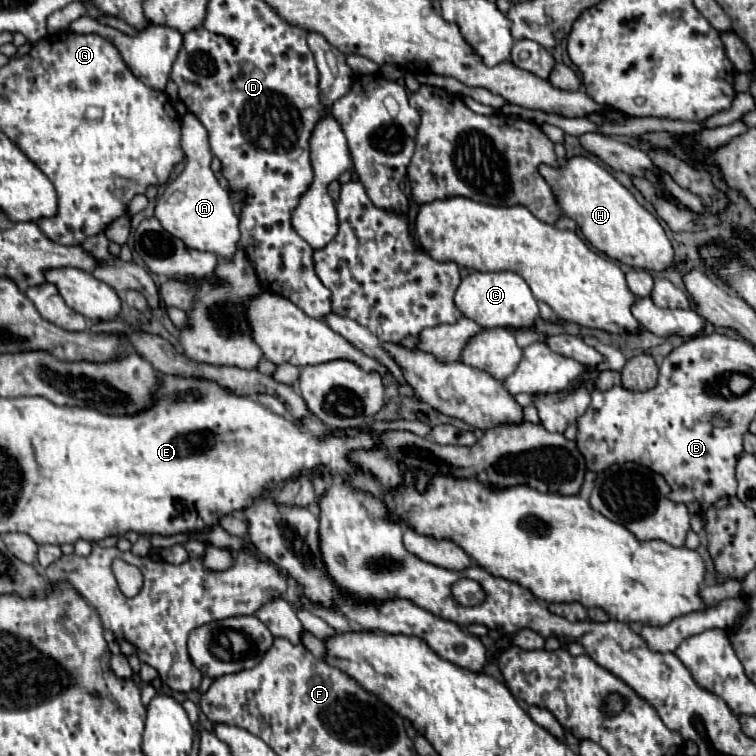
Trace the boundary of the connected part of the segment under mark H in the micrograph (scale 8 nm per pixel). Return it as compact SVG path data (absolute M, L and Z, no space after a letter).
M572 156L560 166L542 164L538 170L542 178L552 186L562 214L580 226L584 238L596 250L604 252L612 260L618 260L620 264L650 272L666 270L672 264L674 250L660 222L648 210L644 210L636 198L602 166L590 158Z

